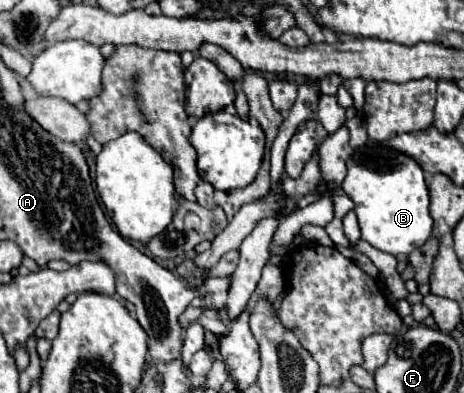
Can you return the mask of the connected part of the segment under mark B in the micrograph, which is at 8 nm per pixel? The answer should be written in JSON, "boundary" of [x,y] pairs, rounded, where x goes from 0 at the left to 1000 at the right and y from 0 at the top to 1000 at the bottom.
{"boundary":[[[776,372],[746,417],[750,443],[737,463],[737,483],[767,519],[763,539],[772,550],[780,611],[823,641],[866,656],[931,601],[922,473],[909,427],[884,397],[849,387],[832,372]]]}

